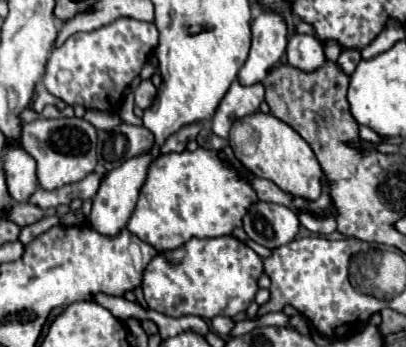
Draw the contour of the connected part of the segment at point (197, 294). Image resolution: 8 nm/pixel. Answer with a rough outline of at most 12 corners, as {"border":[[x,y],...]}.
{"border":[[233,236],[191,238],[145,268],[167,316],[249,308],[261,258]]}

